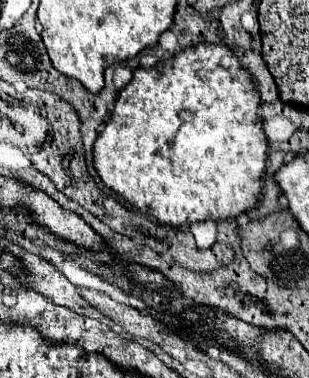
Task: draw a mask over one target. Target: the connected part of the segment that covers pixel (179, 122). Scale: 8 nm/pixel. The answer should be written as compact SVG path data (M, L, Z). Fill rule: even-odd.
M196 43L196 45L186 47L178 55L170 57L168 61L158 61L158 63L160 65L154 65L150 69L136 69L132 81L118 93L112 117L94 143L94 167L100 175L100 179L104 181L104 185L108 189L120 193L128 203L138 207L142 213L150 213L158 221L172 225L172 227L190 225L194 221L208 221L208 219L222 221L222 219L238 217L240 213L254 209L260 201L260 193L262 193L262 185L264 185L262 173L266 169L266 159L268 159L268 141L262 131L262 117L258 115L260 93L258 93L250 73L242 67L238 57L224 43Z

